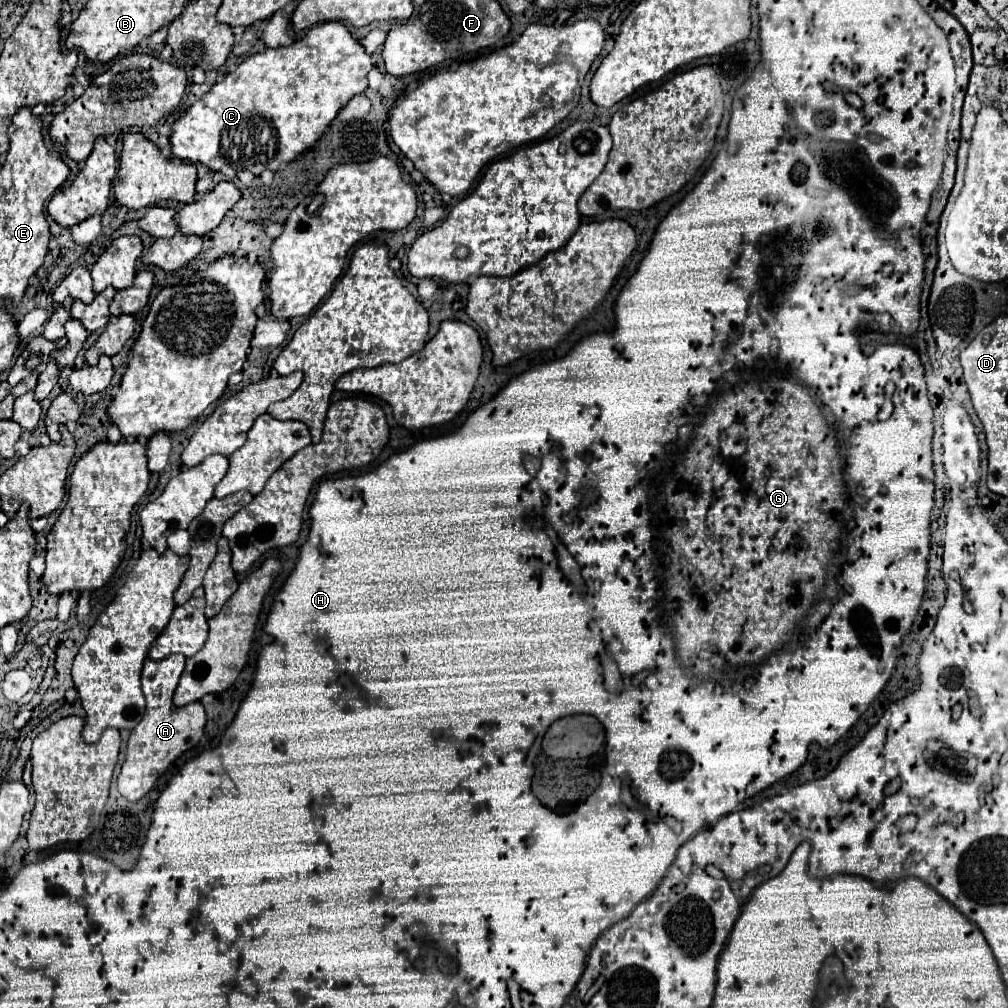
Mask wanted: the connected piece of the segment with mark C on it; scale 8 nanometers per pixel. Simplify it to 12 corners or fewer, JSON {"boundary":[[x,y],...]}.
{"boundary":[[340,21],[246,57],[174,123],[172,155],[278,169],[366,91]]}

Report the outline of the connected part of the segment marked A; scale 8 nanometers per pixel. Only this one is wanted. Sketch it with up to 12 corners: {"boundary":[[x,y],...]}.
{"boundary":[[184,655],[144,661],[146,713],[116,781],[128,801],[204,733],[200,701],[172,703]]}

